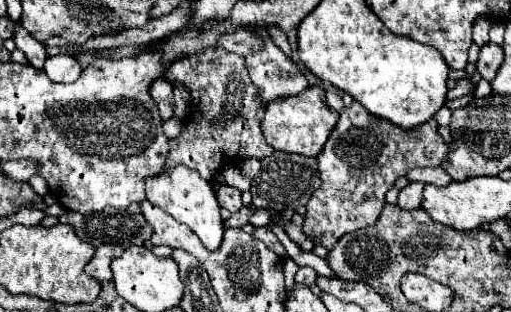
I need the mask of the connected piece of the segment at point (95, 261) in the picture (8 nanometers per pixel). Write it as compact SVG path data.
M104 245L98 247L94 257L90 259L90 263L86 265L86 273L98 281L108 281L112 279L112 269L110 263L112 259L116 259L124 249L120 245Z

